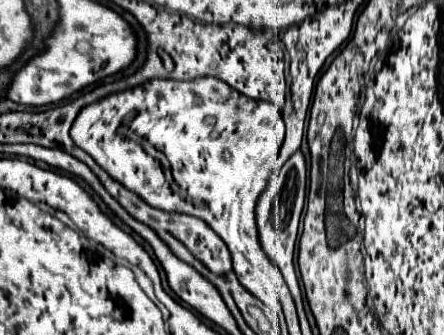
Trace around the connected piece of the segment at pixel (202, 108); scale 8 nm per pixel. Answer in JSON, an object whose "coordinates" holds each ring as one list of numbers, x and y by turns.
{"coordinates":[[214,76,192,80,154,78,84,106,70,128,70,136,110,178,138,194,148,206,204,220,226,242,240,284,282,314,276,292,262,286,252,264,228,236,228,218,239,211,236,196,248,178,242,162,244,144,258,144,257,149,264,149,264,156,260,156,262,192,271,172,280,169,284,120,274,102,252,100]]}

